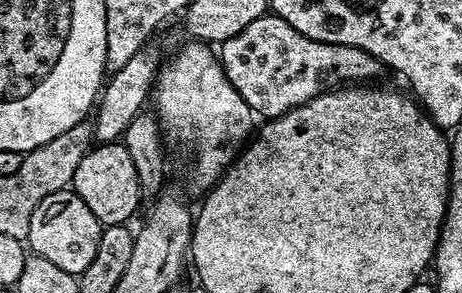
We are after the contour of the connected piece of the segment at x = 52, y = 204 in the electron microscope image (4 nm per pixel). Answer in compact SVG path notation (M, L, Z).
M67 187L48 195L48 199L41 201L40 207L32 211L28 249L33 256L49 259L63 271L80 275L88 267L88 263L92 263L96 247L100 247L103 228L96 215L88 211L84 199L80 199L73 188Z

